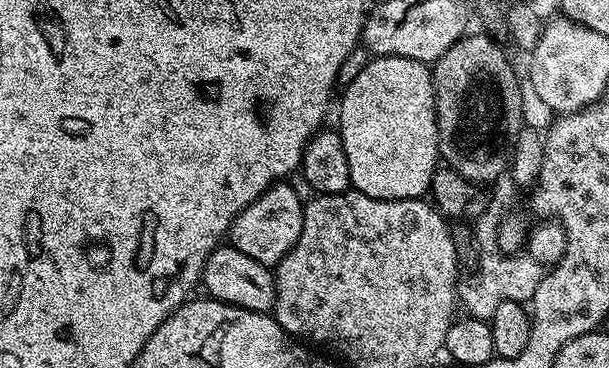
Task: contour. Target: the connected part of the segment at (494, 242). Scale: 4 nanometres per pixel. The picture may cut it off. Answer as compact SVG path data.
M512 170L500 172L492 183L489 204L486 205L484 213L475 219L474 238L478 250L478 272L474 276L461 277L455 290L459 309L469 317L489 321L492 313L496 312L498 304L503 302L524 304L531 301L545 274L545 269L536 264L529 255L505 254L499 248L498 230L506 216L504 207L512 205L518 193L520 193L520 187L514 180Z

